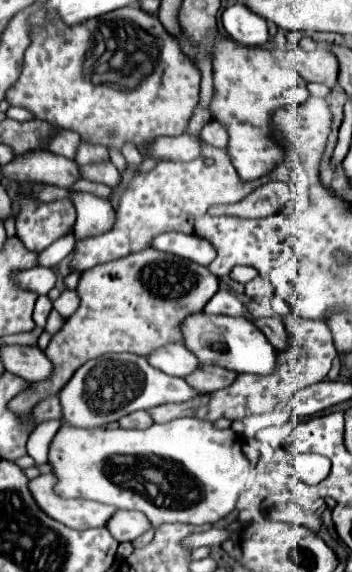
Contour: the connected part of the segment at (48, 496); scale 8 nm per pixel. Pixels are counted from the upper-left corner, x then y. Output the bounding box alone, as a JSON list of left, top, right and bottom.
[28,475,116,529]

